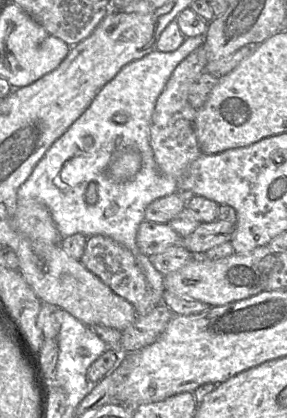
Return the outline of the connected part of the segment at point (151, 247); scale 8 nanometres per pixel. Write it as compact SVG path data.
M147 220L140 224L136 235L136 244L146 256L156 255L170 246L180 245L181 242L182 237L168 224Z

